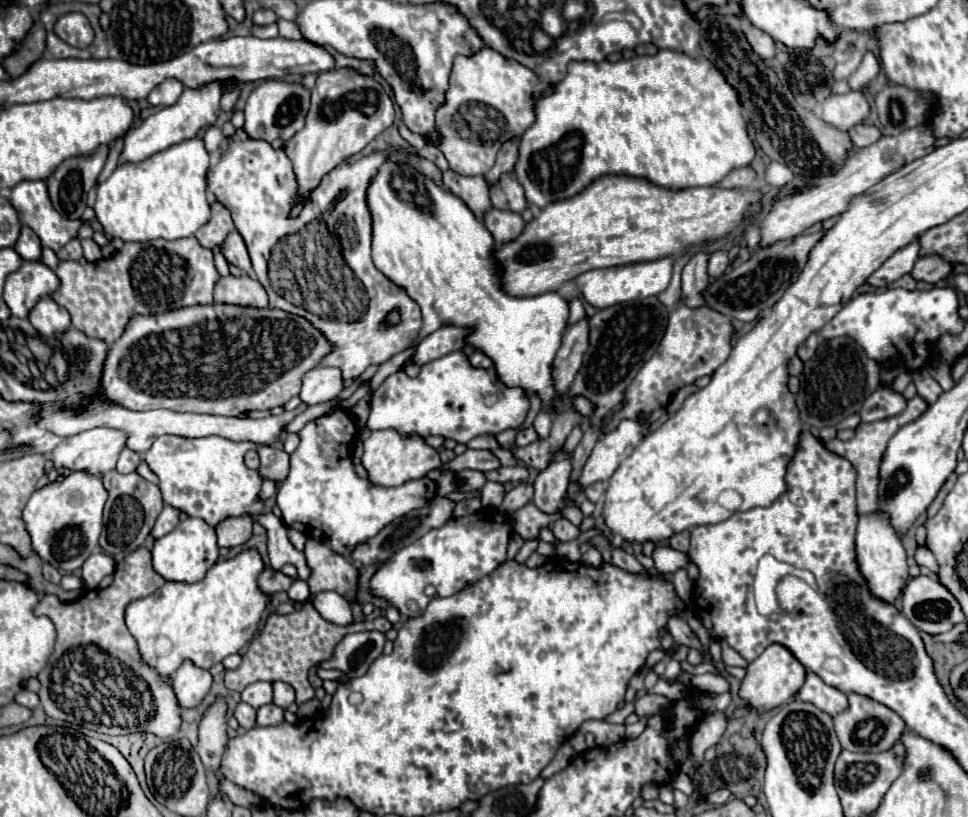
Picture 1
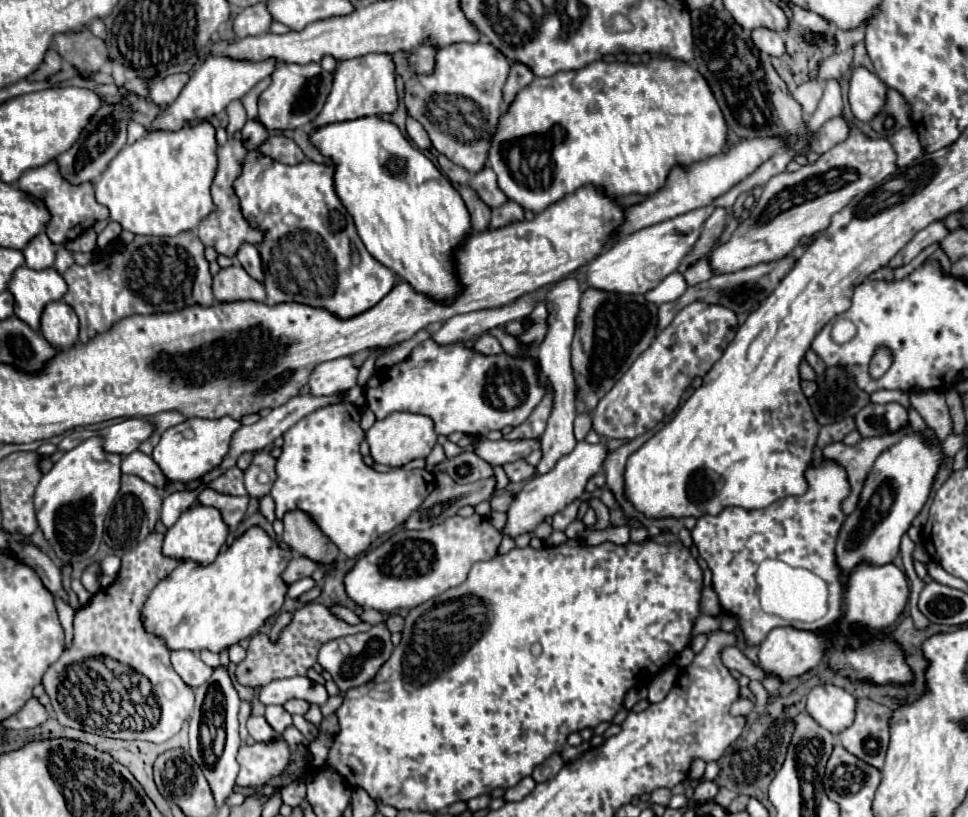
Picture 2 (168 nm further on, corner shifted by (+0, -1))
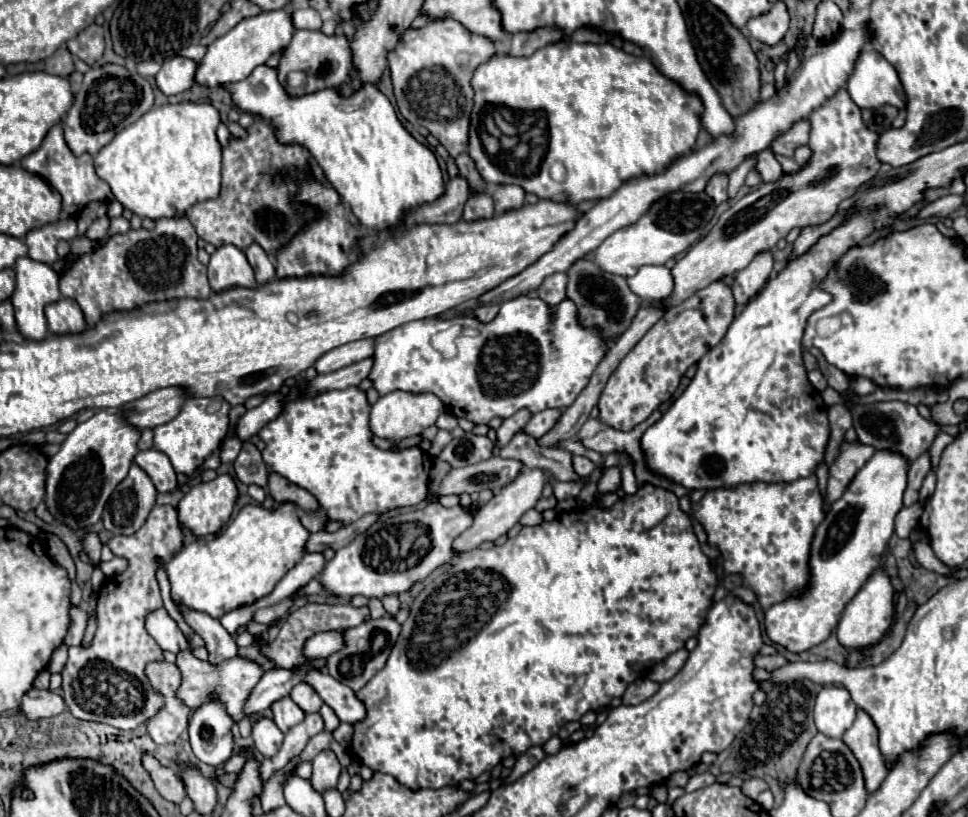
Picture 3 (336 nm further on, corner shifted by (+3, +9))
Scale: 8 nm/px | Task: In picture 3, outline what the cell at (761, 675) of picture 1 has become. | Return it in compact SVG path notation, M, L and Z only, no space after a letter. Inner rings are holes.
M877 450L855 474L845 494L831 504L829 514L811 544L811 592L773 604L765 612L767 638L789 652L807 652L825 642L837 626L845 606L853 600L867 576L879 566L895 532L895 516L903 508L909 460L893 450Z

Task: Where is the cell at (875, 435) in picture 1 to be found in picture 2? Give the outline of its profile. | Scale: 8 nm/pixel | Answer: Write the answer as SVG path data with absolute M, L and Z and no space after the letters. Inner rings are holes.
M906 430L888 434L888 436L878 436L878 438L862 438L856 446L846 446L842 442L834 442L824 448L824 458L840 464L846 470L846 476L850 482L850 494L842 502L844 514L850 514L856 508L864 480L866 480L868 472L872 470L876 458L886 448L896 444L904 434L906 434Z

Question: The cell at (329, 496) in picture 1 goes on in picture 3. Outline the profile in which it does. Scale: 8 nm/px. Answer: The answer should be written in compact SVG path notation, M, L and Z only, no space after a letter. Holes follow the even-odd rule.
M357 388L325 392L315 398L303 398L297 390L293 390L291 400L285 404L279 418L263 426L259 432L259 438L265 442L263 460L269 472L275 472L291 484L309 490L317 498L321 510L325 510L327 518L337 520L343 526L349 526L371 512L385 514L397 508L417 506L427 498L429 492L429 472L433 466L433 458L429 454L417 446L405 448L401 452L379 450L371 444L371 436L367 396Z

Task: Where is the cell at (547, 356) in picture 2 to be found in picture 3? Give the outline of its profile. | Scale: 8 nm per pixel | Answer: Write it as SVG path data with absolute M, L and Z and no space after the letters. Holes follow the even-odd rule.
M559 272L555 276L549 276L537 290L539 298L547 302L551 308L555 308L559 302L565 300L565 290L567 290L567 274Z

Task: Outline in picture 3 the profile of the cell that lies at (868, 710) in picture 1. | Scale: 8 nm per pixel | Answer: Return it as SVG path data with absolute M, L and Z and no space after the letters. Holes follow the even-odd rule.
M857 710L853 726L843 734L843 742L853 750L855 758L859 760L865 774L865 786L869 792L875 792L887 776L887 768L881 760L877 740L879 732L875 722L865 710Z

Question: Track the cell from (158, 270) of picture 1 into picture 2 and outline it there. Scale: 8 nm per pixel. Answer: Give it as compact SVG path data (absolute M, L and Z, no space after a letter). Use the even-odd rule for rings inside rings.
M188 230L174 238L156 238L156 236L136 236L134 242L122 250L110 252L104 258L88 266L72 264L62 278L68 284L64 302L74 308L80 318L80 342L88 342L92 336L106 332L114 322L128 318L132 314L156 314L156 312L174 312L186 306L212 306L212 274L208 270L208 260L204 258L204 246L200 238Z

